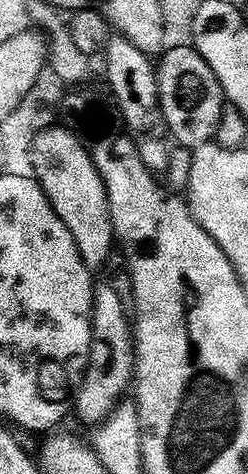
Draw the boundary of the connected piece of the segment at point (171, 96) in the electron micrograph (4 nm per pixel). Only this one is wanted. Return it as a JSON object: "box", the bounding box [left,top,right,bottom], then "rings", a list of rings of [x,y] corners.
{"box":[157,47,227,149],"rings":[[[172,47],[160,56],[157,67],[165,126],[169,128],[170,136],[181,142],[182,148],[196,149],[204,143],[214,142],[217,126],[221,123],[221,114],[227,110],[227,100],[221,92],[215,73],[209,68],[207,61],[203,61],[196,47]]]}

